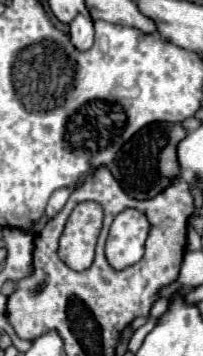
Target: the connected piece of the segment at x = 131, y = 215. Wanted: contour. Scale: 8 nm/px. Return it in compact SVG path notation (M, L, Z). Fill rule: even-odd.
M123 210L111 224L105 258L113 270L123 270L143 258L149 222L139 210Z

